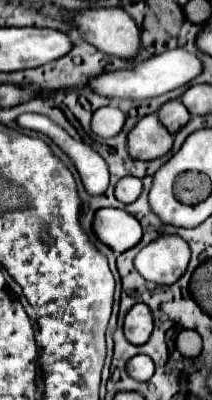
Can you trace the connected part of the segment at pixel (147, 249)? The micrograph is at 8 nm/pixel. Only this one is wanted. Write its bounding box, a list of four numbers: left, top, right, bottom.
[134,236,190,285]

